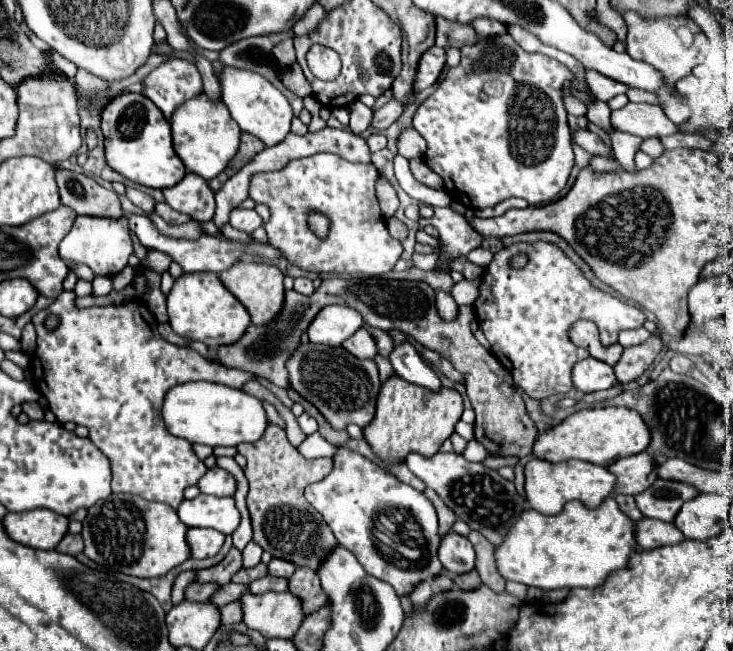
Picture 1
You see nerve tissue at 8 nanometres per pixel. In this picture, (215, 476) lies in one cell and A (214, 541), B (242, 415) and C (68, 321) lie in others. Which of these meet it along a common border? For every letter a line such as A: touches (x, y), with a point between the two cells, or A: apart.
A: apart
B: apart
C: touches (201, 476)

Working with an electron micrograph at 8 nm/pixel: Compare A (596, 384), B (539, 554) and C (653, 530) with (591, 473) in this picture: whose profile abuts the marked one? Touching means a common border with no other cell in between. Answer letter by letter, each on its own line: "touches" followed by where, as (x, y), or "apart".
A: apart
B: touches (565, 504)
C: apart

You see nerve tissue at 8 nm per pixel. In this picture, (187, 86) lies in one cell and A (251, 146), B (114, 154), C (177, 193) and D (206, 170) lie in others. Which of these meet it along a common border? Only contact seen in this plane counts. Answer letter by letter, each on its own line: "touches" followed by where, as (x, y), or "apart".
A: apart
B: touches (156, 107)
C: apart
D: touches (183, 104)

